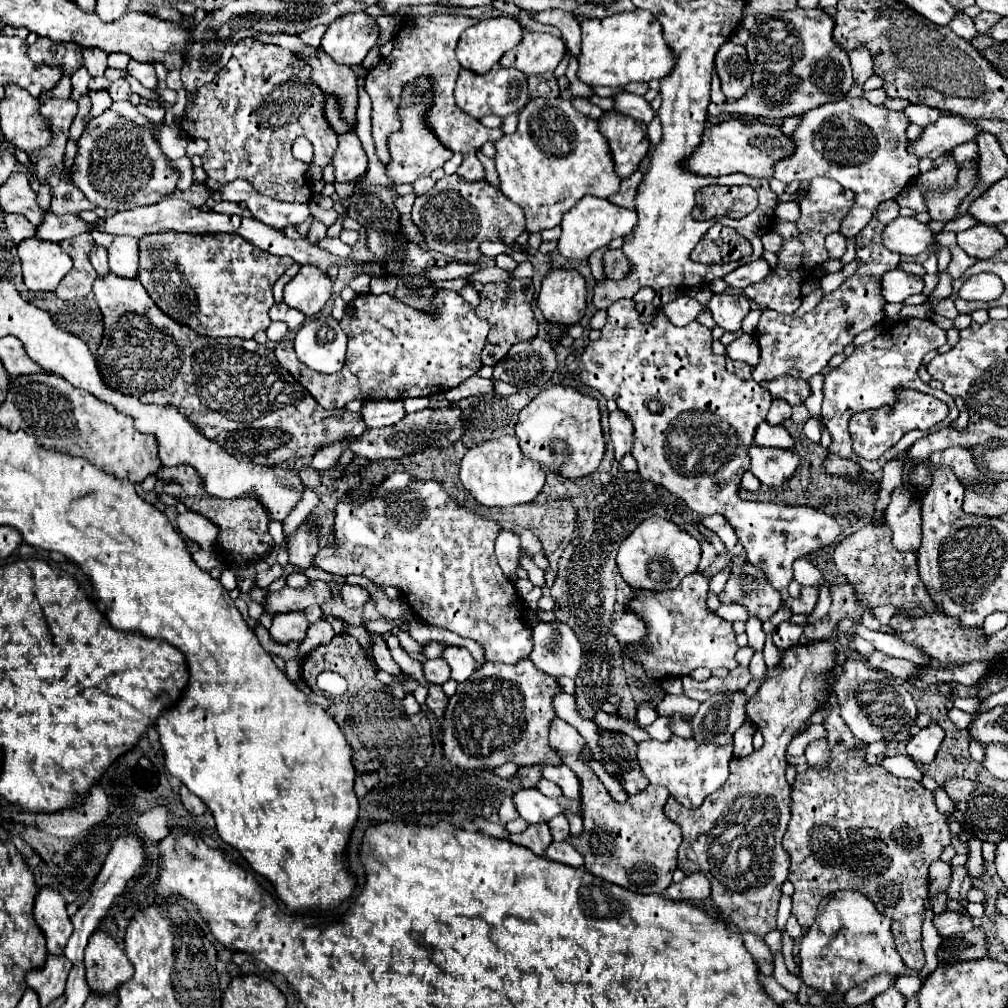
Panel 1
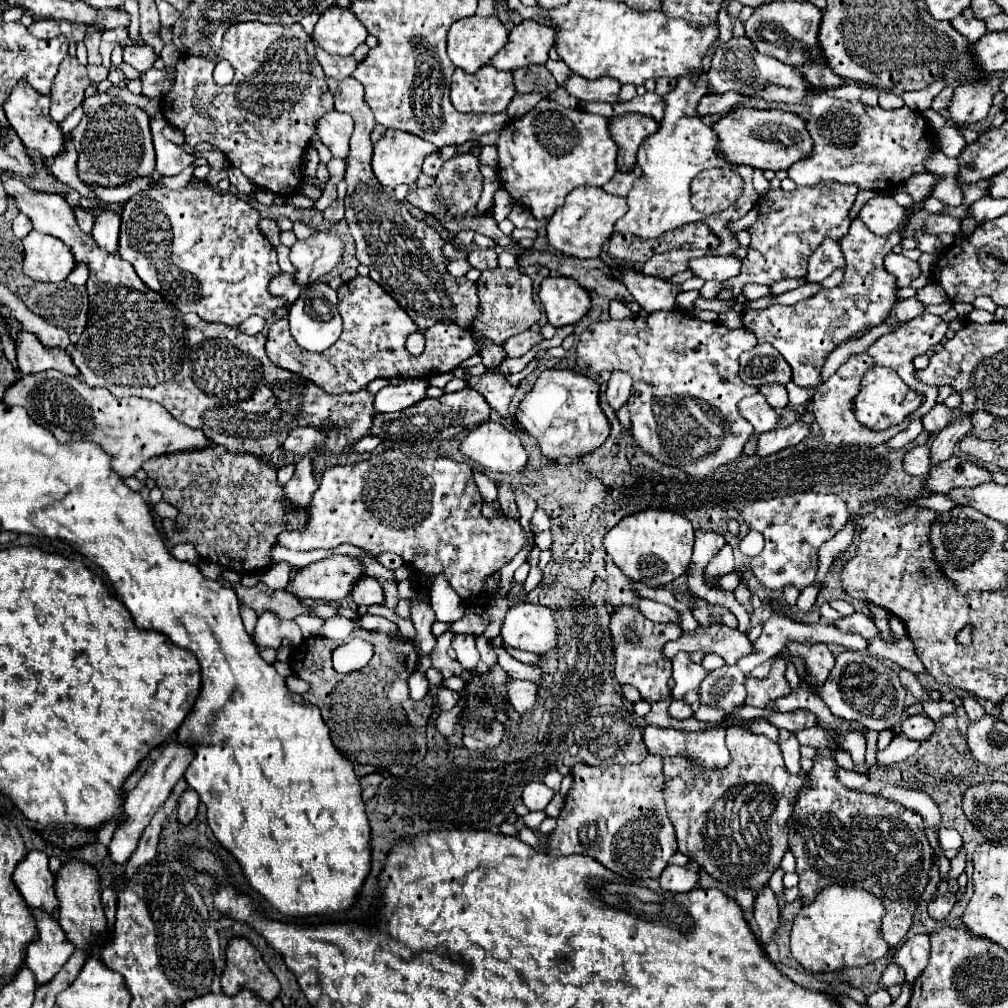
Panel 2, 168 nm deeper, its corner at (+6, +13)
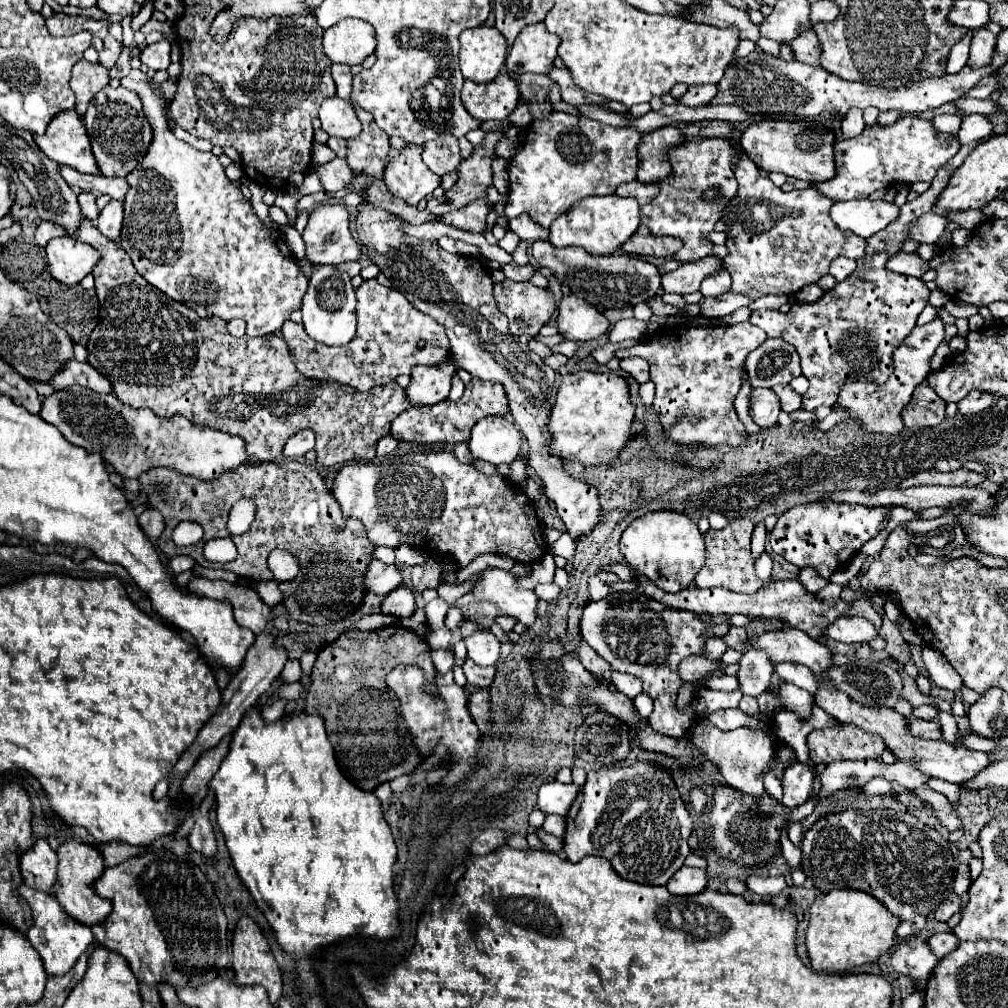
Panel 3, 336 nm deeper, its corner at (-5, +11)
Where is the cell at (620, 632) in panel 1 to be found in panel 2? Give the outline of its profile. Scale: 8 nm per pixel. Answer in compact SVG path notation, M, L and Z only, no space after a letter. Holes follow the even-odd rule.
M642 598L640 608L642 608L642 614L646 614L652 622L680 622L680 614L668 604L660 604L660 602Z

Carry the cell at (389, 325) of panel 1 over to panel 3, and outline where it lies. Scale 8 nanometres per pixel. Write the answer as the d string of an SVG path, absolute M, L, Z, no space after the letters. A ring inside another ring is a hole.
M367 280L357 288L357 334L347 346L323 346L305 334L303 324L291 320L283 324L281 332L293 362L303 376L347 384L359 392L389 384L401 374L411 374L417 364L437 366L449 360L445 328L427 314L415 310L401 292L381 286L377 280ZM419 340L425 340L423 348L417 346Z

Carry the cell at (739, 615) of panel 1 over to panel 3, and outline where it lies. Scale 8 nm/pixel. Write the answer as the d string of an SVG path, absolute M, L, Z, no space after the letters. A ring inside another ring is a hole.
M757 524L755 532L753 532L753 542L751 542L751 556L753 556L753 562L757 562L757 558L765 552L765 544L767 544L767 530L761 524Z

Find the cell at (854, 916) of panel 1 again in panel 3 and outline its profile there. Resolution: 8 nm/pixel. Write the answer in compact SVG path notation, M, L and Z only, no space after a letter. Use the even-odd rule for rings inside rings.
M841 888L815 898L807 926L807 952L817 972L847 972L855 966L877 962L895 946L899 916L893 916L877 898L861 890Z

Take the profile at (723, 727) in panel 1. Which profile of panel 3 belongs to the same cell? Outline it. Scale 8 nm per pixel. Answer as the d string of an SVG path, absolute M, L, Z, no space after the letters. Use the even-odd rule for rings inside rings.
M745 652L741 662L739 662L739 690L745 696L759 696L761 692L767 690L769 680L773 674L773 664L767 660L765 652Z

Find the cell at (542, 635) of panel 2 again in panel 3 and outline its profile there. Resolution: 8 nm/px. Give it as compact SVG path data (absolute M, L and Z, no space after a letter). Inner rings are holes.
M487 568L481 574L481 580L475 584L475 588L461 596L457 604L469 604L469 602L495 602L503 614L513 616L519 624L531 626L537 620L539 612L539 598L533 590L517 590L513 584L515 576L511 572L499 570L499 568Z

